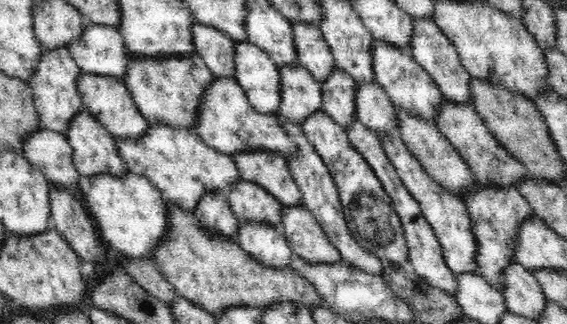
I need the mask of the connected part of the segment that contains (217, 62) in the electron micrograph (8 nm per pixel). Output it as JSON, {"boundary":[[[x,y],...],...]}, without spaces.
{"boundary":[[[192,23],[197,54],[215,77],[235,77],[235,43],[225,32],[199,23]]]}

